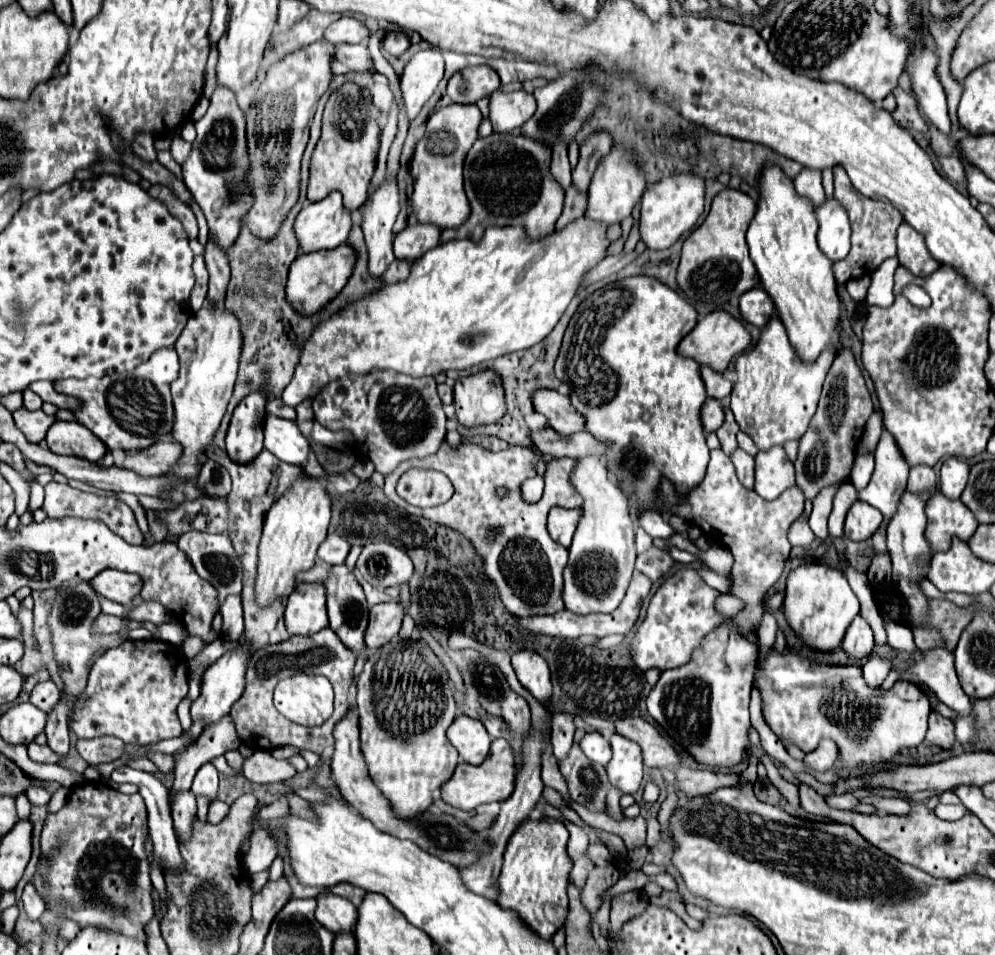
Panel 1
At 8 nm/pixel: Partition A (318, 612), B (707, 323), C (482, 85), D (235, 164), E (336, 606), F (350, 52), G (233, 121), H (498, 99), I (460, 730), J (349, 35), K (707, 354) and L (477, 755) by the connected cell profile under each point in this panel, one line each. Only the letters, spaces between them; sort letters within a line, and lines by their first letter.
A
B K
C
D G
E
F
H
I L
J

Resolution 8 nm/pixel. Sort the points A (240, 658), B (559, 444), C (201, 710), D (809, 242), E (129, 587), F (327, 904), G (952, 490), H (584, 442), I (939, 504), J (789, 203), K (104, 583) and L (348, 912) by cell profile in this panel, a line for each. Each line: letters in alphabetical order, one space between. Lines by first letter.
A C
B H
D J
E K
F L
G
I

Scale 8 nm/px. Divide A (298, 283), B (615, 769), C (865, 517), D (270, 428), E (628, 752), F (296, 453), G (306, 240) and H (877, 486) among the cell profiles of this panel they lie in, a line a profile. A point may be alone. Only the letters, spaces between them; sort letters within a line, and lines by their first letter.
A
B E
C
D F
G
H

